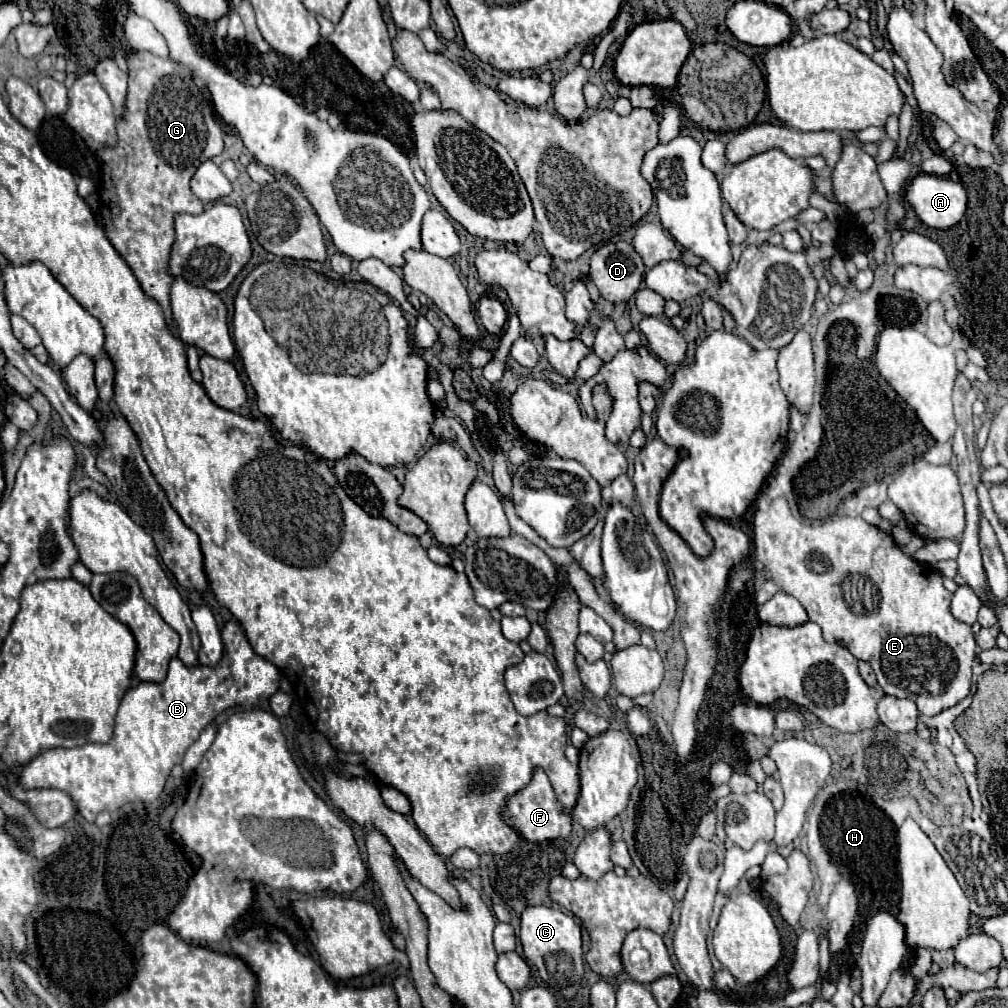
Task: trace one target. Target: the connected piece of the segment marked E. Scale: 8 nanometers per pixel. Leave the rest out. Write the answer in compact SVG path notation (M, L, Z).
M777 497L771 501L769 509L767 511L757 511L755 513L755 519L753 519L753 543L755 543L755 557L771 571L773 575L773 581L777 583L777 587L781 591L785 591L787 595L795 597L807 611L809 619L813 623L817 623L823 631L823 637L827 641L841 641L845 647L849 647L849 651L857 657L857 659L863 659L867 661L875 675L877 675L877 681L879 681L879 687L891 695L891 697L907 697L911 701L917 703L917 709L921 715L937 715L941 713L943 709L949 709L953 705L957 705L961 699L965 699L969 695L969 689L971 689L971 667L973 667L973 659L975 659L975 653L977 653L977 643L975 643L975 637L973 637L973 631L971 631L971 625L967 623L961 623L957 619L953 619L951 615L951 593L943 587L943 581L941 581L941 575L937 575L937 571L925 563L919 563L919 561L913 561L911 557L907 557L901 547L897 547L893 543L893 537L873 525L869 525L867 521L863 521L863 517L831 517L829 521L825 521L825 525L817 525L817 527L811 527L811 525L805 525L801 521L797 521L789 509L789 503L785 497Z

